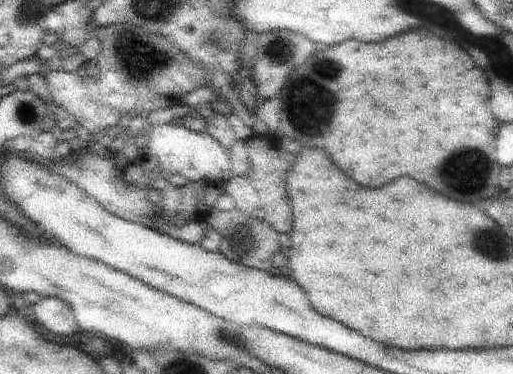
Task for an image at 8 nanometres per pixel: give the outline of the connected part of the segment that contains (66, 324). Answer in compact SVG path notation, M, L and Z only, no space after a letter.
M45 297L32 306L35 318L46 330L58 336L72 336L80 328L69 304L58 297Z

